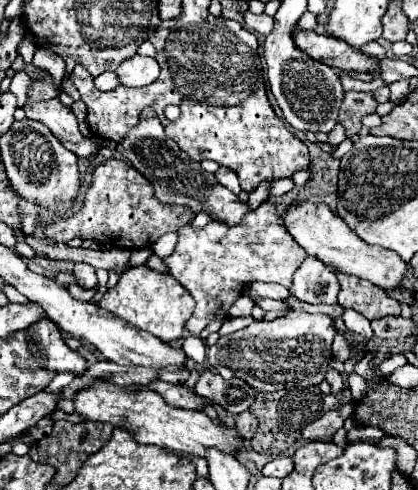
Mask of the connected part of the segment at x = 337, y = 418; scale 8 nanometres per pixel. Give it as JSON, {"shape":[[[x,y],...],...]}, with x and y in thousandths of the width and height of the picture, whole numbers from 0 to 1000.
{"shape":[[[844,820],[816,824],[806,837],[778,841],[763,857],[754,857],[754,861],[730,869],[725,894],[730,898],[782,898],[782,894],[797,894],[797,886],[821,869],[825,853],[835,853],[844,841],[849,841],[849,824]]]}

